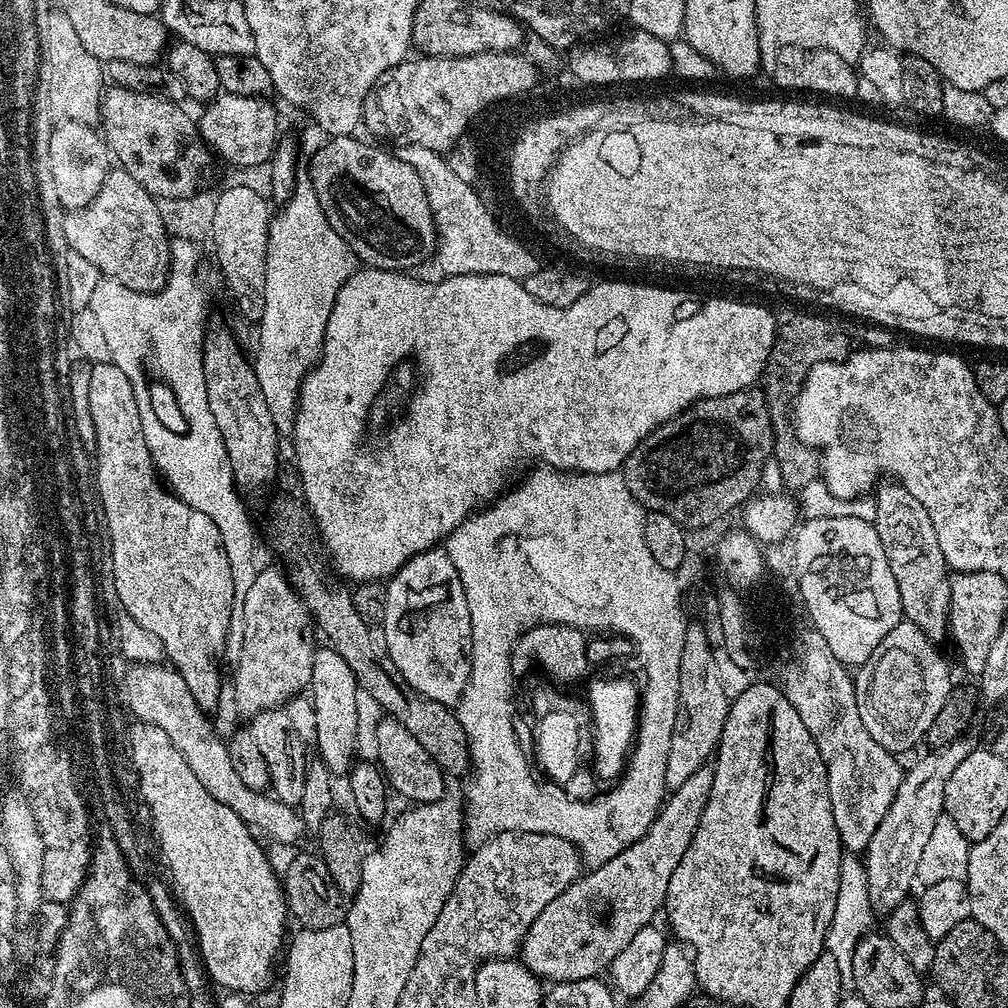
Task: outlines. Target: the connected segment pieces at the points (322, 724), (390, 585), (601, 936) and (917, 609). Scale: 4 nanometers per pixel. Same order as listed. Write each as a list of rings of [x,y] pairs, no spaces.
[[[321,646],[313,651],[311,692],[312,708],[316,711],[316,748],[320,751],[317,752],[318,759],[332,771],[333,777],[343,777],[354,763],[352,755],[356,752],[360,712],[356,709],[358,689],[354,674],[333,648]]]
[[[440,546],[420,552],[390,577],[386,587],[382,648],[391,667],[420,696],[455,705],[466,690],[472,669],[472,627],[466,590],[462,590],[454,562]]]
[[[706,763],[696,770],[677,788],[671,789],[670,795],[660,806],[660,813],[654,818],[650,830],[638,842],[620,852],[610,862],[600,864],[599,867],[581,875],[526,930],[524,943],[518,949],[518,960],[537,978],[552,984],[562,982],[578,982],[591,980],[601,975],[600,971],[611,969],[614,958],[622,954],[622,949],[627,946],[646,925],[653,923],[658,913],[664,907],[666,886],[670,886],[670,877],[678,862],[682,862],[682,854],[692,841],[692,835],[698,830],[698,822],[702,818],[702,810],[706,810],[706,802],[710,802],[710,786],[714,782],[712,764]]]
[[[898,482],[881,483],[875,489],[875,496],[876,504],[872,521],[875,526],[875,533],[878,534],[878,540],[886,555],[886,560],[890,565],[890,572],[898,585],[899,598],[903,606],[903,619],[910,621],[914,626],[918,626],[928,638],[933,640],[933,643],[941,643],[940,640],[945,639],[948,633],[951,575],[945,558],[942,557],[942,550],[939,549],[938,538],[935,537],[930,516],[926,513],[926,508],[918,502],[918,498],[914,498]]]

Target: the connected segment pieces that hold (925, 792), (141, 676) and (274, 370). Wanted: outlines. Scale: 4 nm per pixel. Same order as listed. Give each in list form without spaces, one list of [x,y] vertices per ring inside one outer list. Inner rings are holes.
[[[968,736],[929,749],[928,754],[918,759],[901,777],[898,794],[886,810],[886,818],[878,822],[874,838],[870,838],[862,859],[866,870],[866,890],[870,890],[870,906],[873,913],[887,914],[902,901],[909,899],[912,886],[917,883],[919,858],[925,851],[926,842],[938,818],[945,815],[944,794],[946,784],[959,763],[976,747]]]
[[[133,663],[132,668],[124,676],[124,704],[133,712],[135,719],[142,724],[158,726],[164,731],[170,742],[182,754],[186,766],[194,770],[194,778],[218,798],[234,814],[244,819],[244,823],[257,833],[265,832],[272,840],[280,844],[292,844],[300,835],[305,835],[304,823],[300,821],[300,813],[293,805],[284,804],[271,794],[246,786],[242,778],[238,778],[238,770],[234,770],[234,762],[230,762],[228,745],[218,733],[212,729],[203,709],[190,694],[190,688],[182,678],[182,674],[171,666],[158,664]],[[260,831],[260,832],[259,832]]]
[[[297,171],[296,189],[289,200],[283,201],[281,208],[284,209],[280,213],[277,211],[271,217],[269,226],[269,244],[266,246],[265,313],[258,323],[260,345],[256,348],[254,367],[258,386],[262,386],[266,407],[270,409],[270,418],[274,418],[276,423],[276,431],[288,434],[291,433],[292,422],[296,418],[296,401],[300,395],[300,383],[304,381],[309,370],[316,367],[316,362],[320,359],[326,322],[332,313],[334,298],[338,298],[338,290],[356,271],[358,261],[348,243],[338,234],[338,230],[330,226],[318,202],[318,194],[312,185],[311,175],[307,171]]]

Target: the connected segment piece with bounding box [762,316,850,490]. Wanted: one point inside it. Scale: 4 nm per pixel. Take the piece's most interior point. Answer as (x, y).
(801, 342)

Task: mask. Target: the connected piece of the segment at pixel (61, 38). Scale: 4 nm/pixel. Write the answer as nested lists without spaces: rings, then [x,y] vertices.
[[[59,10],[45,11],[38,20],[40,34],[40,67],[38,84],[48,95],[51,111],[66,120],[95,125],[100,119],[100,102],[106,91],[102,61],[94,58],[78,39],[70,18]]]

